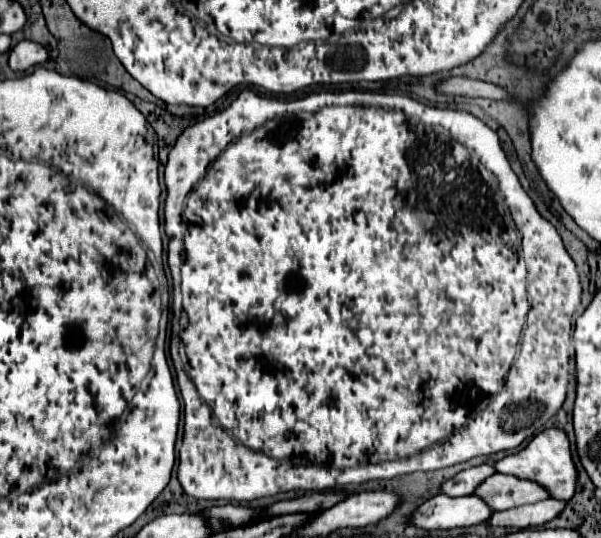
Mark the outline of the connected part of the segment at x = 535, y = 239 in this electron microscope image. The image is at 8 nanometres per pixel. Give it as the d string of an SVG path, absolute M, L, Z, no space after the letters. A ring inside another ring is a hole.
M243 90L229 108L185 128L169 152L169 162L165 166L165 234L169 238L167 264L173 278L171 310L173 321L179 320L182 311L189 318L181 334L179 356L185 374L191 378L189 380L185 376L177 380L185 404L185 432L179 450L177 478L185 494L193 498L251 502L263 496L275 496L279 492L297 488L313 492L341 490L347 484L395 478L401 474L411 474L415 470L427 472L447 468L459 462L467 462L475 456L487 456L501 450L517 448L525 438L533 436L541 426L545 426L567 398L569 344L573 332L571 318L581 304L579 272L575 262L567 254L555 226L547 222L535 210L535 206L531 206L533 202L523 190L517 174L513 172L495 130L491 130L485 122L469 112L433 107L409 95L380 95L382 105L385 105L385 100L393 100L397 102L397 108L365 104L366 100L361 95L362 91L358 90L340 93L321 90L304 98L287 101L264 97L255 94L253 90ZM225 432L231 432L233 438L241 442L241 448L237 452L231 452L231 448L227 452L221 450L219 436L223 436ZM289 440L293 456L307 462L309 468L296 464L297 460L289 460Z

